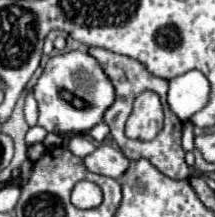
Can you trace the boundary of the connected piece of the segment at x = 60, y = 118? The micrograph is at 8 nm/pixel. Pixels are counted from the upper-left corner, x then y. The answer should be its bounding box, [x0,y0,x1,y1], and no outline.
[34,51,114,135]

